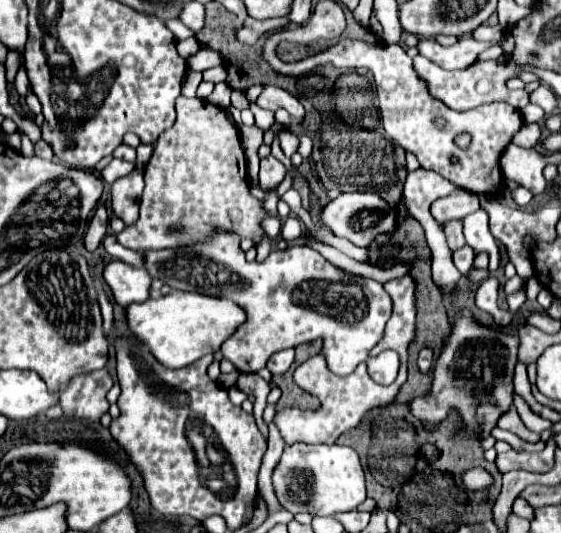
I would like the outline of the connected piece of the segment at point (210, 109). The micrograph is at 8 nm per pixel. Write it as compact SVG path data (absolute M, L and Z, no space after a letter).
M178 97L176 101L178 119L176 123L158 137L150 163L144 171L144 193L140 199L140 219L118 233L118 241L128 249L140 251L154 251L154 249L168 249L168 247L182 247L192 245L194 241L200 243L210 233L234 233L240 239L250 239L258 245L266 233L262 229L262 221L268 217L262 203L250 193L248 173L246 173L246 155L240 143L238 129L228 119L228 113L204 99L186 99Z

